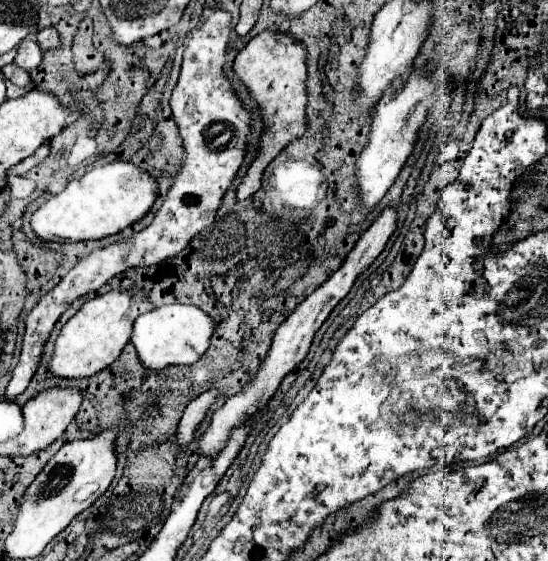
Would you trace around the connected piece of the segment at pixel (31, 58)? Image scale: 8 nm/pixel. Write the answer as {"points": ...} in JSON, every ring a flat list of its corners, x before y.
{"points":[[26,37,24,41,20,41,18,45,18,55,16,55,16,65,22,67,24,71,32,71,40,65,42,61,42,51,38,47,38,43,34,41,34,37]]}

